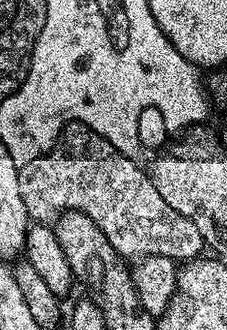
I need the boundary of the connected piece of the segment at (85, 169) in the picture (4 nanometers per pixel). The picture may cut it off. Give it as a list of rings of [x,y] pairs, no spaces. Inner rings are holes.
[[[72,124],[47,154],[19,167],[18,192],[22,192],[22,204],[26,204],[33,223],[55,223],[66,210],[86,212],[125,260],[150,256],[177,260],[201,257],[206,250],[202,232],[158,196],[158,188],[154,188],[145,171],[143,174],[136,167],[136,160],[118,152],[118,148],[93,134],[87,126]]]

